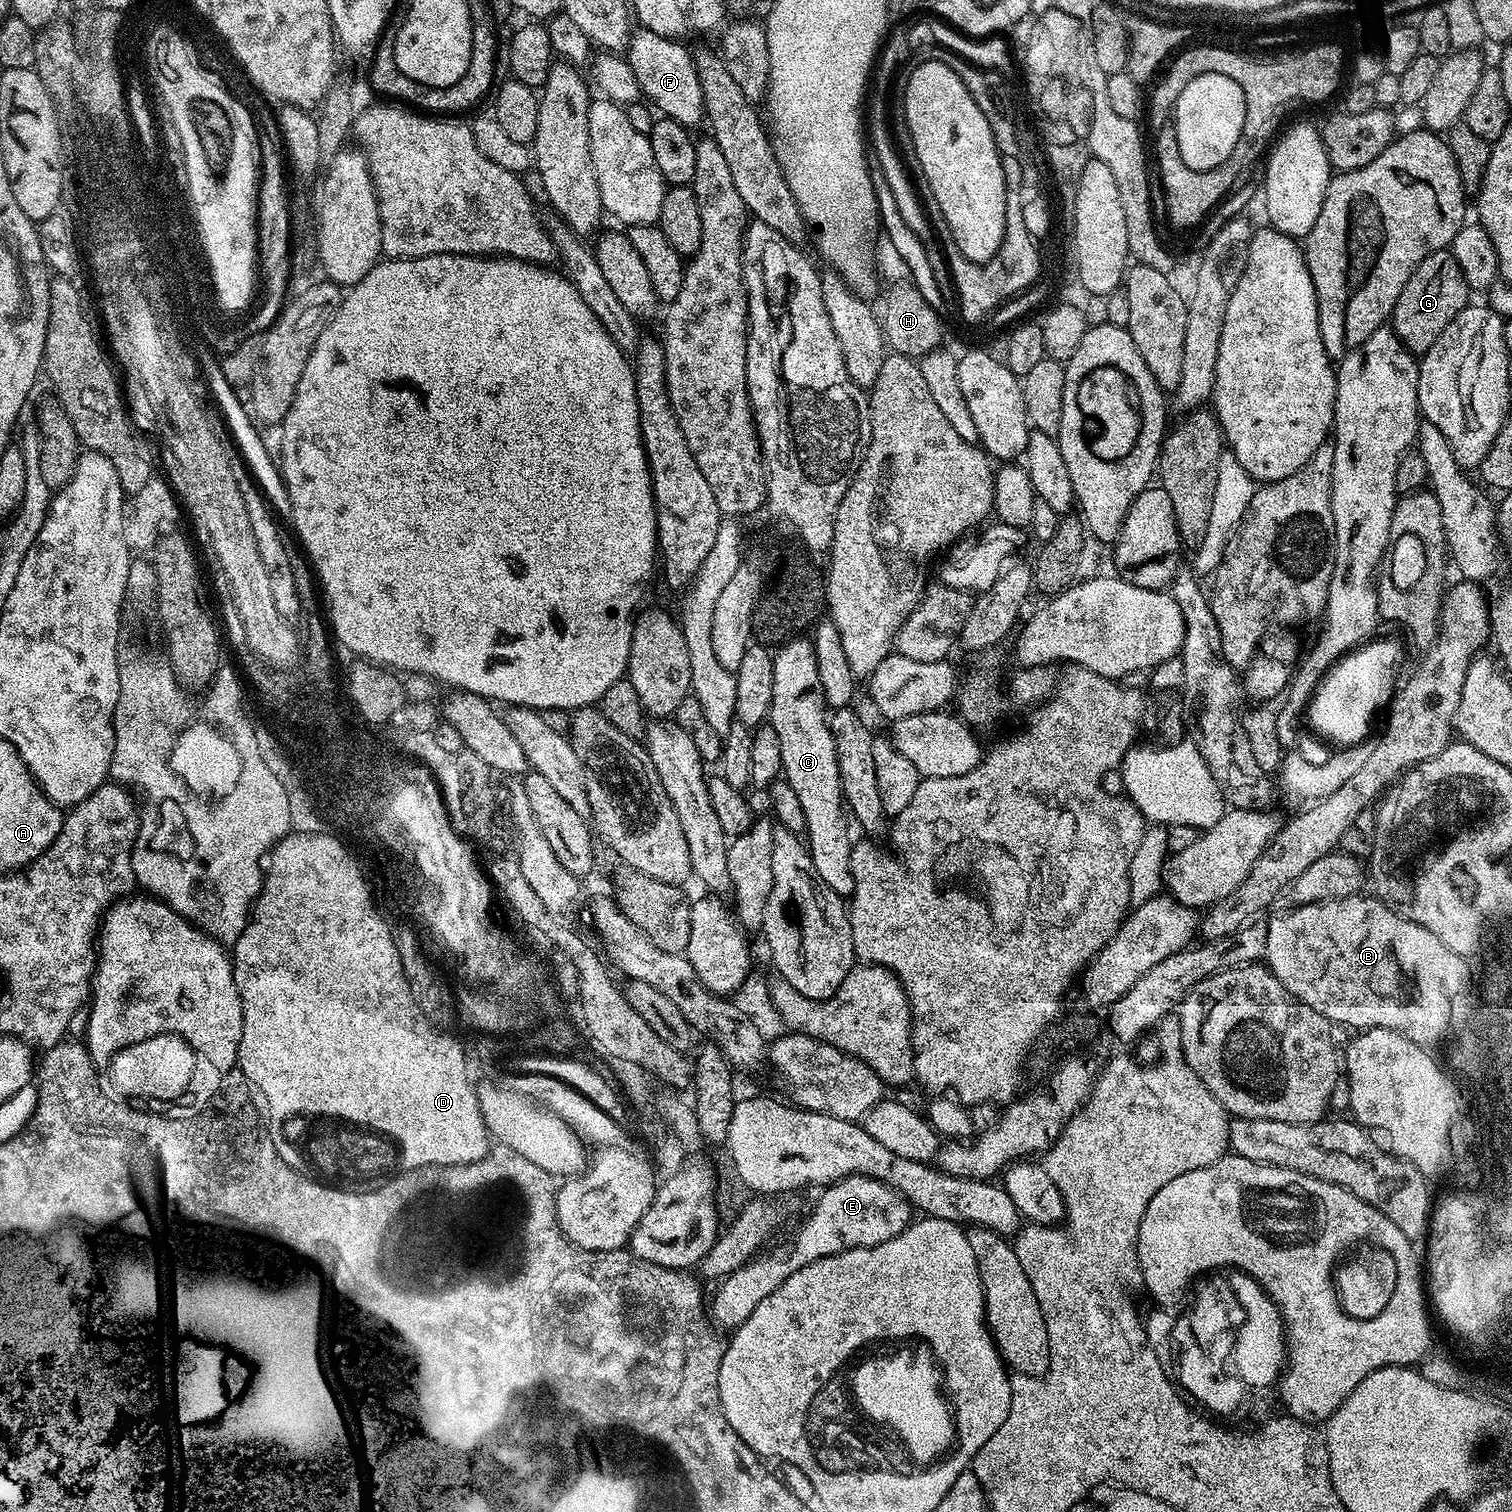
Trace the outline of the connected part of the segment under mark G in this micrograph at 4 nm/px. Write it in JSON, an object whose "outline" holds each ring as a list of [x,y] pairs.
{"outline":[[[1451,251],[1435,252],[1422,258],[1422,262],[1418,262],[1414,274],[1410,274],[1410,282],[1406,282],[1406,286],[1402,286],[1402,294],[1398,294],[1398,302],[1390,317],[1390,327],[1409,352],[1423,354],[1430,350],[1430,346],[1434,346],[1434,342],[1438,342],[1442,330],[1446,330],[1446,326],[1450,326],[1450,322],[1454,322],[1456,315],[1463,308],[1468,307],[1469,303],[1468,283],[1462,270],[1458,270],[1458,262],[1454,262]]]}

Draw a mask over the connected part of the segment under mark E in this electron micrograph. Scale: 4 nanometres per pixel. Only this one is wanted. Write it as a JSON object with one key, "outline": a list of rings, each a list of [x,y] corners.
{"outline":[[[846,1177],[827,1185],[819,1194],[821,1196],[817,1198],[812,1213],[801,1222],[792,1240],[792,1248],[761,1251],[715,1285],[716,1293],[710,1296],[710,1320],[717,1329],[739,1328],[750,1314],[754,1314],[754,1306],[758,1306],[762,1298],[774,1294],[774,1290],[778,1290],[790,1274],[802,1270],[802,1266],[846,1250],[890,1242],[890,1238],[902,1234],[914,1216],[913,1206],[903,1196],[872,1177]]]}

